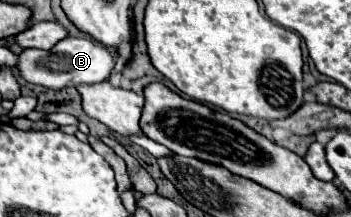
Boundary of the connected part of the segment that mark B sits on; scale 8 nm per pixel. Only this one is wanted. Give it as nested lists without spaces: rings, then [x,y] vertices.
[[[63,38],[57,42],[51,50],[39,50],[39,48],[25,48],[19,54],[17,70],[29,84],[39,84],[51,90],[63,90],[67,86],[79,86],[79,84],[97,84],[103,82],[113,68],[113,56],[109,50],[87,38]]]

